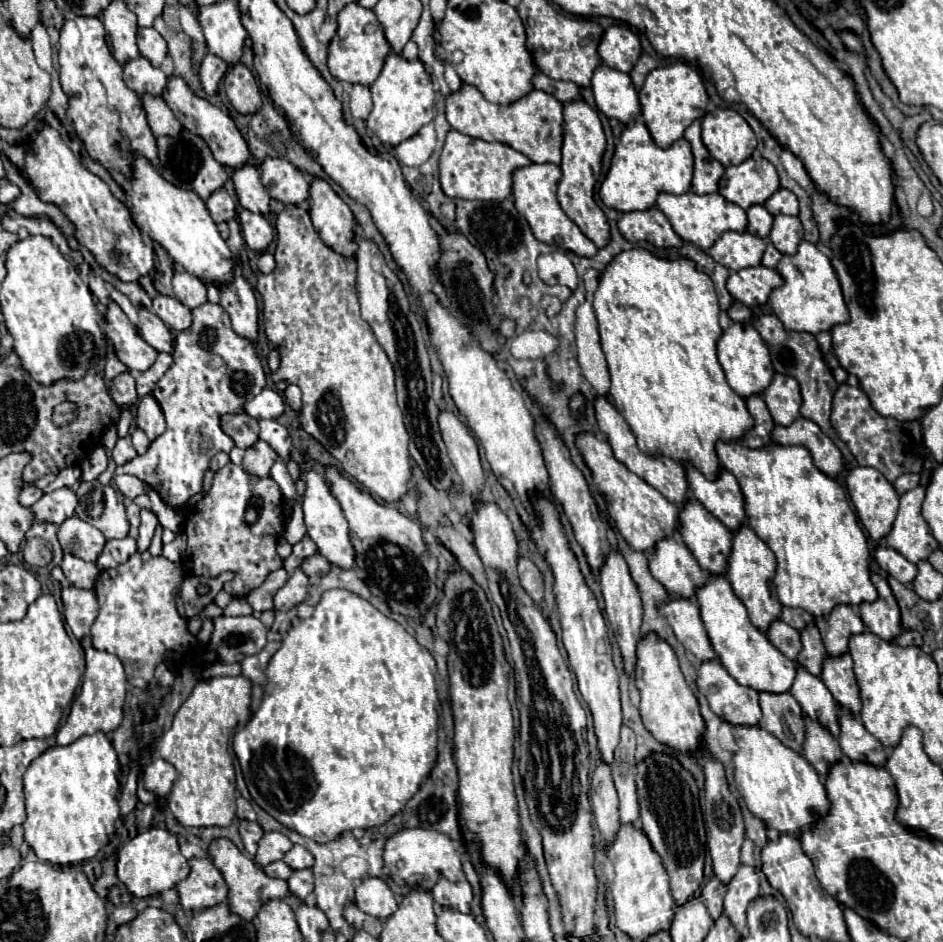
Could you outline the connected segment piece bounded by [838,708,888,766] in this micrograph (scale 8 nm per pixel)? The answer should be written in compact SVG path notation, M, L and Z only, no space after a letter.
M838 708L840 722L840 748L852 762L868 762L874 766L884 766L888 760L884 746L864 730L864 724L856 720L848 710Z

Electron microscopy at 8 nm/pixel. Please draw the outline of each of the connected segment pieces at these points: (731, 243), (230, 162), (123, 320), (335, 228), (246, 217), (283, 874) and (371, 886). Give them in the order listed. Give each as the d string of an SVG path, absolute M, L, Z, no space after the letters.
M724 232L708 254L730 270L742 270L748 266L758 266L764 248L764 240L750 232Z
M170 76L168 78L168 84L166 84L166 90L164 90L162 98L164 98L164 102L168 104L168 108L174 112L174 116L178 118L178 122L182 126L186 126L188 130L192 130L192 134L200 134L208 142L214 158L220 164L226 164L230 168L240 168L240 166L246 164L246 160L250 158L248 146L246 146L242 134L238 132L234 120L226 112L222 112L218 106L210 104L206 98L196 96L188 88L188 84L182 78L178 78L178 76Z
M110 300L106 306L104 334L112 344L112 350L118 356L118 360L126 366L138 366L138 372L144 372L154 364L158 352L152 350L152 346L148 346L148 342L144 342L136 334L128 316L114 300Z
M322 178L312 180L308 202L310 220L322 242L344 256L354 256L356 254L356 246L352 246L354 216L348 204Z
M242 210L238 214L238 218L240 218L242 236L244 236L248 248L252 248L256 252L264 252L274 238L274 230L268 224L268 220L262 214L254 214L250 210Z
M282 860L268 864L268 866L264 868L264 872L266 872L268 876L272 876L272 878L282 878L282 880L288 880L290 874L292 874L292 870L290 870Z
M364 878L356 888L356 906L380 922L384 922L390 914L396 912L398 904L394 900L392 890L382 878Z

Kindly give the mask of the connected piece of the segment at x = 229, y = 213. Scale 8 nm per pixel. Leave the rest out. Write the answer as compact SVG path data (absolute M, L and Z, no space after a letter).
M226 188L216 190L208 200L206 206L210 210L212 220L218 222L228 222L232 218L236 218L236 200L226 192Z

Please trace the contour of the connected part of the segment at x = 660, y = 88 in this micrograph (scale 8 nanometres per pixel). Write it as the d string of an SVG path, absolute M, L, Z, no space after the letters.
M672 64L660 66L652 70L640 90L640 104L642 104L642 118L660 148L672 146L672 142L680 140L684 130L698 118L706 114L708 92L700 74L690 68L688 64Z

